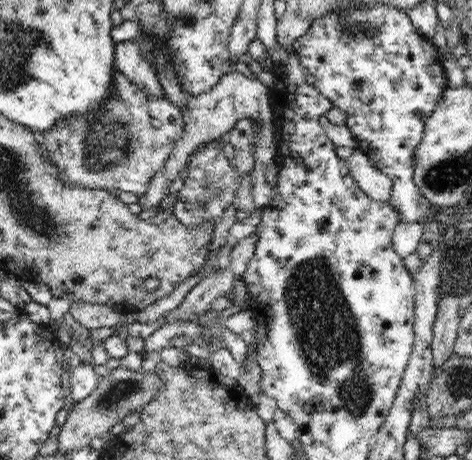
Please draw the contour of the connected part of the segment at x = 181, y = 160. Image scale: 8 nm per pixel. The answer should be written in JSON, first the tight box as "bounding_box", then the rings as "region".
{"bounding_box":[139,71,275,208],"region":[[[232,71],[209,92],[200,94],[196,98],[189,98],[185,102],[186,125],[183,134],[175,140],[171,154],[167,162],[157,174],[151,177],[147,194],[139,200],[143,208],[149,208],[158,204],[167,194],[173,180],[181,174],[181,170],[188,168],[191,157],[205,148],[208,144],[217,141],[227,140],[230,132],[235,130],[240,120],[274,120],[275,110],[269,88],[257,80],[239,75],[239,72]]]}

